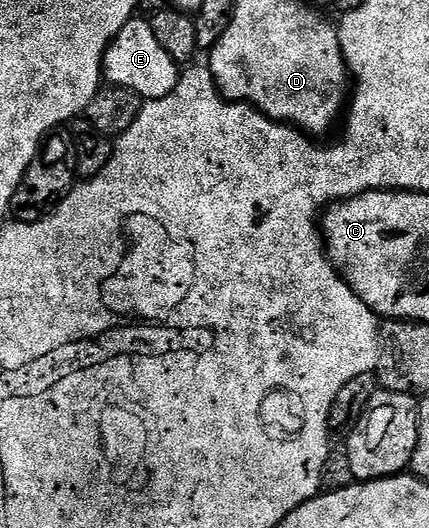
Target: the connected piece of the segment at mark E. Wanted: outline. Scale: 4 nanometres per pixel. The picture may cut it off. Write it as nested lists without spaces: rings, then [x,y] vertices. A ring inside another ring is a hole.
[[[133,19],[118,31],[118,35],[112,38],[108,50],[104,53],[103,76],[108,85],[126,87],[134,91],[139,97],[149,101],[157,101],[170,91],[174,91],[178,76],[178,63],[166,55],[166,51],[158,43],[154,31],[150,31],[150,23],[147,19]]]

